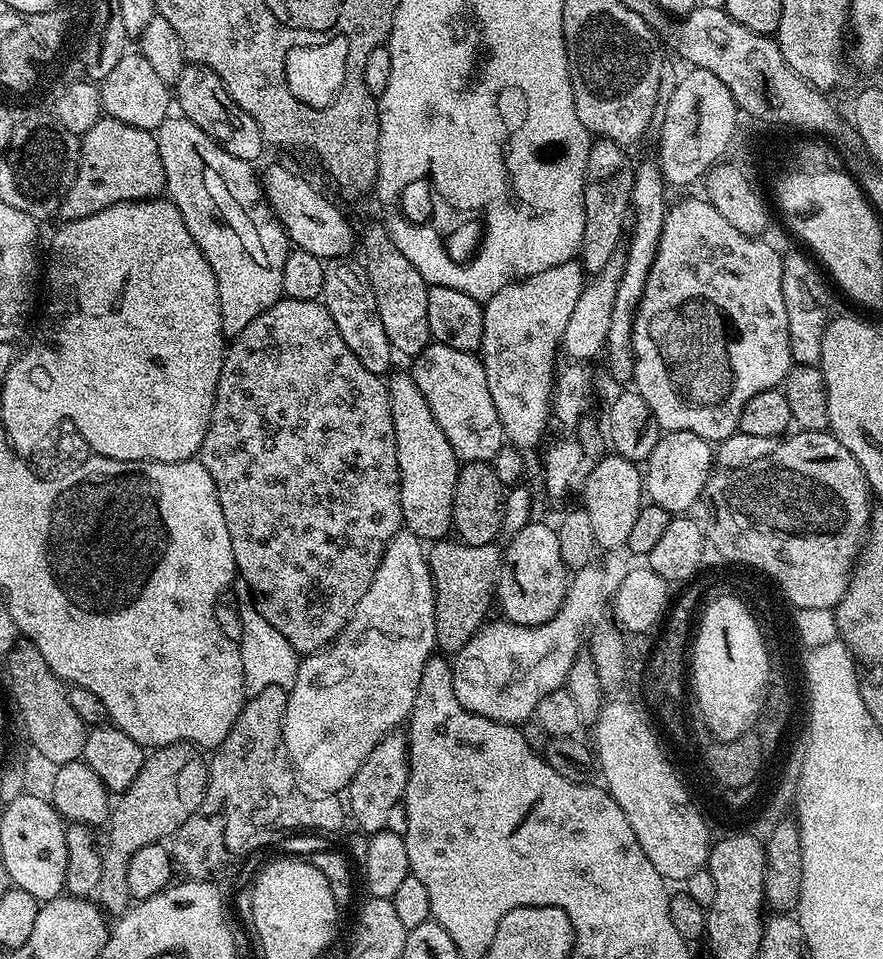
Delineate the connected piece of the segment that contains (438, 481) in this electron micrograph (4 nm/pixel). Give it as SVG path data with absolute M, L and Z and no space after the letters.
M393 371L386 383L390 414L394 418L394 442L398 450L403 527L422 542L440 541L453 531L454 486L461 461L457 460L450 442L446 442L446 434L442 434L442 426L438 426L438 418L434 418L411 374Z

